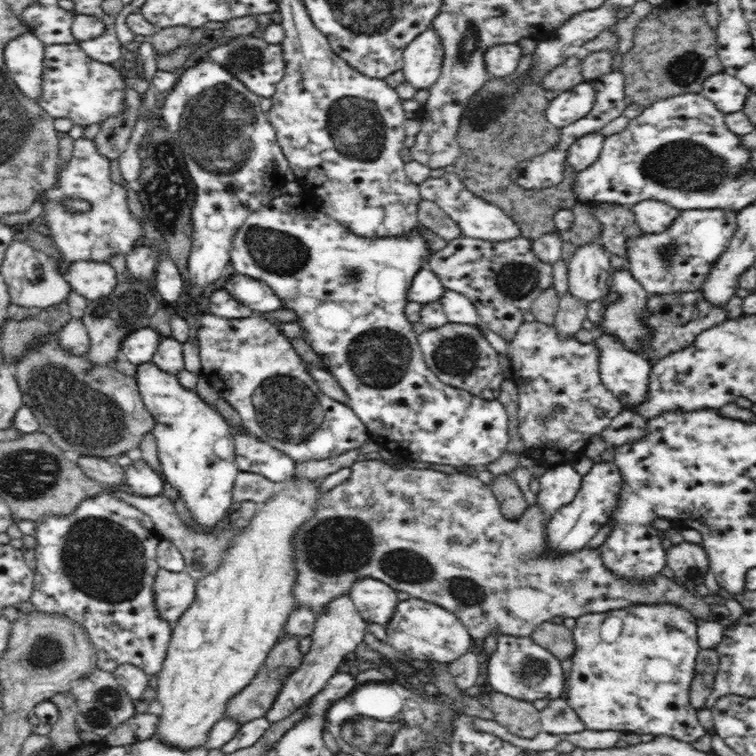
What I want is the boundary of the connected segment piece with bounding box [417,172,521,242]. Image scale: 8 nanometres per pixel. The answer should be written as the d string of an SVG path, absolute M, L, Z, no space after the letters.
M456 172L444 173L440 178L428 177L417 185L421 198L432 201L436 203L436 206L442 208L458 224L461 235L465 237L479 238L488 242L504 242L504 240L514 240L521 236L519 226L512 217L509 217L503 209L498 208L495 204L490 204L487 200L470 192Z

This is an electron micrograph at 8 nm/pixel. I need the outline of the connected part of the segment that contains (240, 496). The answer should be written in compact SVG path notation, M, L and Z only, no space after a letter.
M239 471L232 488L232 499L235 502L250 501L259 505L271 500L279 485L272 483L265 476Z

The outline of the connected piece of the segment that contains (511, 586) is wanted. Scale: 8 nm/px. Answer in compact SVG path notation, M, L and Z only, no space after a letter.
M370 457L368 460L356 461L350 466L350 476L346 482L338 484L329 492L322 493L318 498L318 506L316 507L314 516L308 519L301 527L296 529L292 539L292 548L295 550L294 562L295 571L297 572L296 580L292 589L295 596L295 608L307 606L316 613L322 609L330 600L334 600L336 596L349 594L354 582L360 578L373 578L381 580L388 586L391 586L397 592L408 592L411 598L422 599L429 603L440 605L442 608L454 613L460 620L461 624L467 629L469 635L474 639L486 639L492 632L499 632L499 635L514 636L516 638L531 638L532 632L540 626L541 622L550 621L554 616L564 616L565 618L575 618L588 613L601 613L611 610L626 608L627 606L642 603L642 604L660 604L672 603L682 607L696 617L698 622L708 619L710 616L709 604L703 600L694 597L683 586L680 586L675 579L662 576L660 573L654 576L653 580L646 582L637 582L637 580L629 580L629 578L620 578L612 574L602 562L601 549L588 550L586 547L576 552L568 552L568 554L549 554L545 539L545 528L549 523L550 518L546 518L541 511L540 505L536 504L532 507L527 507L523 516L516 521L505 520L504 515L500 510L500 505L490 486L486 486L481 482L476 475L466 475L464 472L454 474L446 474L441 471L429 469L417 469L408 466L394 467L386 463L385 460L378 460Z

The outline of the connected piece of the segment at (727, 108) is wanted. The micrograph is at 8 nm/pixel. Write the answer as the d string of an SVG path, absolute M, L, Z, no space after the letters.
M721 71L708 76L700 92L713 102L720 112L728 114L742 110L749 91L748 86L741 80Z

